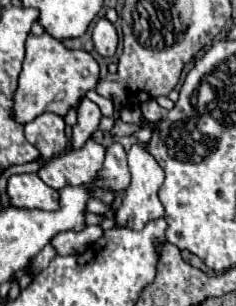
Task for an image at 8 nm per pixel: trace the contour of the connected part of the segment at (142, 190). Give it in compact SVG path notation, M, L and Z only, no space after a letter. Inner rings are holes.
M133 144L129 150L129 172L131 172L131 186L125 192L125 198L121 202L121 208L117 210L115 218L117 218L117 226L127 226L133 230L141 230L141 226L147 226L147 222L161 218L165 214L159 198L157 198L157 190L163 184L163 168L157 164L157 160L153 158L153 154L147 150L147 144Z

